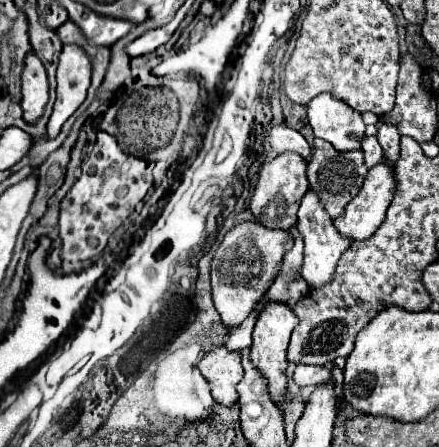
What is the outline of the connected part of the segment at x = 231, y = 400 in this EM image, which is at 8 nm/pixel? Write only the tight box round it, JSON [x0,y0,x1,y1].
[199,346,243,406]

